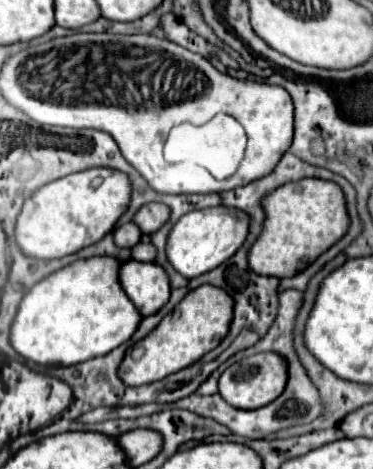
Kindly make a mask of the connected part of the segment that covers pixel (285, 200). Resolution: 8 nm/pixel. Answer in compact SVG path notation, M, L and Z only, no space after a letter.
M301 179L287 183L263 201L267 221L261 237L249 251L249 267L259 275L277 279L293 277L309 267L321 253L333 247L349 229L349 213L341 187L323 179Z

